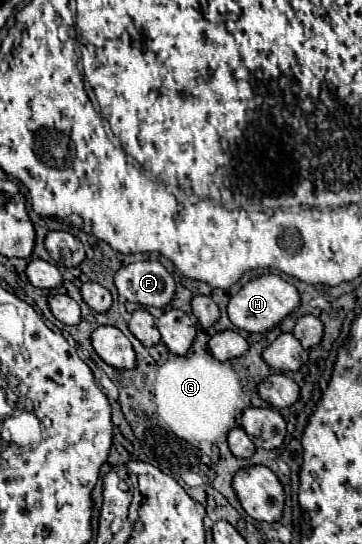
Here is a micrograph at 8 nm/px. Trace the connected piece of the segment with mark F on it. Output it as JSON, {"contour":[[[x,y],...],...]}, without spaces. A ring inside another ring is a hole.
{"contour":[[[133,262],[115,274],[119,296],[143,306],[165,308],[175,296],[175,280],[161,262]]]}

